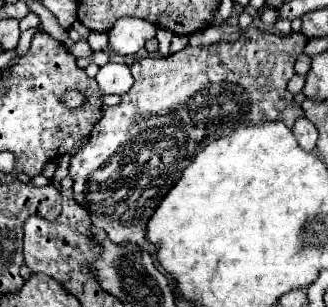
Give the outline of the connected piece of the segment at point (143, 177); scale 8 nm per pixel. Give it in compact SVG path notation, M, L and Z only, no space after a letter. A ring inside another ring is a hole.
M249 28L245 32L241 32L241 36L235 40L235 42L223 42L223 44L213 44L213 46L205 46L205 48L195 48L195 46L187 46L183 48L181 52L177 54L169 54L165 58L139 58L133 62L131 66L131 74L135 78L135 84L133 88L123 94L121 98L121 104L119 106L111 106L111 108L105 108L105 116L101 118L101 122L95 126L95 130L91 132L91 138L89 142L71 156L71 162L69 162L69 176L73 178L73 194L75 194L75 202L79 206L83 206L89 214L91 214L91 222L93 226L97 228L103 228L109 238L113 242L125 242L129 240L131 244L137 244L137 246L143 246L143 250L149 250L151 254L157 252L155 246L151 246L147 240L145 240L145 226L147 226L147 220L153 216L155 208L159 206L161 198L177 184L181 172L187 168L185 164L197 154L199 148L205 146L205 140L213 140L217 136L223 136L223 134L231 134L231 130L237 130L239 126L245 126L245 124L261 124L261 122L267 122L267 120L277 120L277 122L283 122L287 128L293 128L295 120L297 118L303 118L303 110L299 104L295 104L293 96L287 92L287 82L293 78L293 64L295 64L295 58L299 52L303 52L307 40L303 38L303 34L287 34L287 36L281 36L281 34L271 34L271 32L265 32L265 30L259 30L259 28Z

